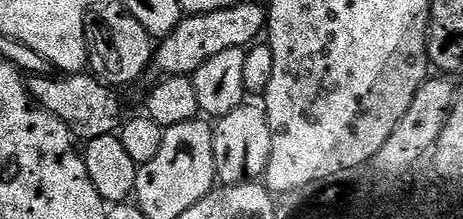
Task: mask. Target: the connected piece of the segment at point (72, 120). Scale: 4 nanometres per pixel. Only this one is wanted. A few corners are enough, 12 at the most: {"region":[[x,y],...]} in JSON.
{"region":[[91,72],[32,75],[32,100],[93,141],[122,124],[119,92]]}

